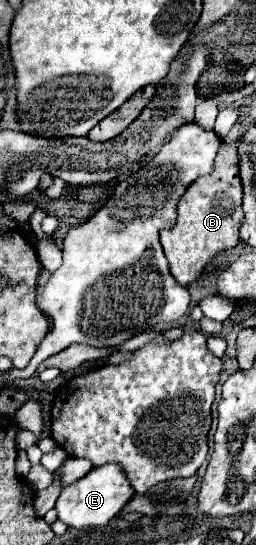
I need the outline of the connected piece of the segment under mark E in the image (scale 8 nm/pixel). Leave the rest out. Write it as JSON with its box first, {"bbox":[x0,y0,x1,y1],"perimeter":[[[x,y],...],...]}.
{"bbox":[56,465,134,529],"perimeter":[[[104,465],[104,467],[94,467],[88,475],[84,475],[82,479],[66,485],[62,489],[62,495],[56,501],[56,511],[58,511],[58,519],[62,523],[66,523],[68,527],[74,529],[88,529],[88,527],[104,527],[108,525],[108,521],[112,517],[116,517],[124,503],[132,497],[134,489],[128,483],[124,469],[120,465]]]}

